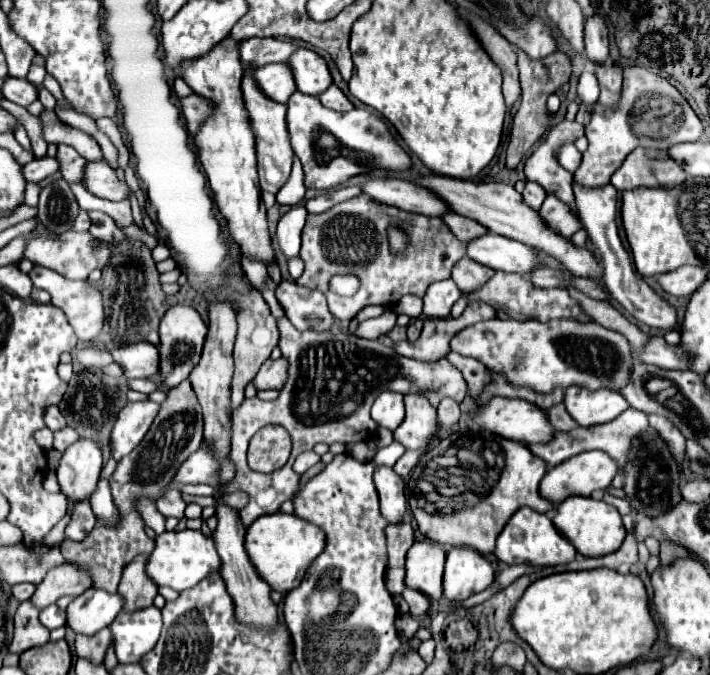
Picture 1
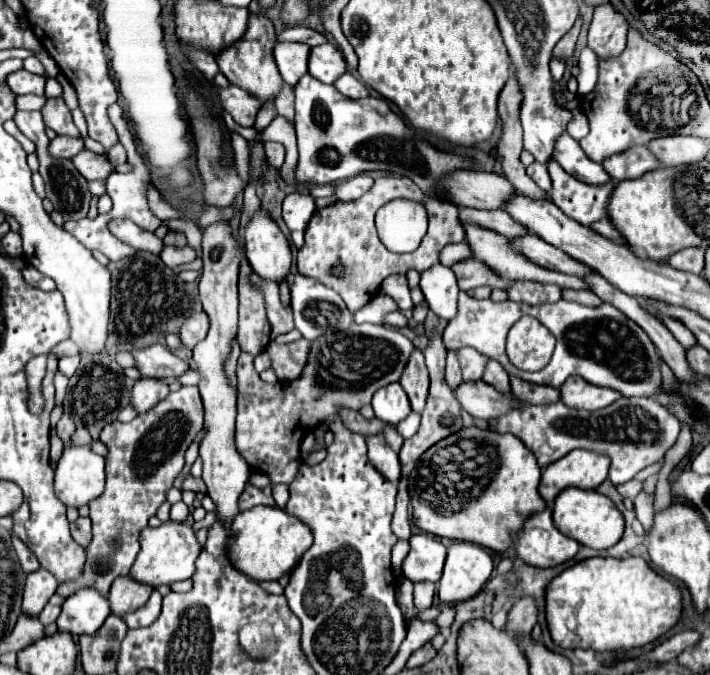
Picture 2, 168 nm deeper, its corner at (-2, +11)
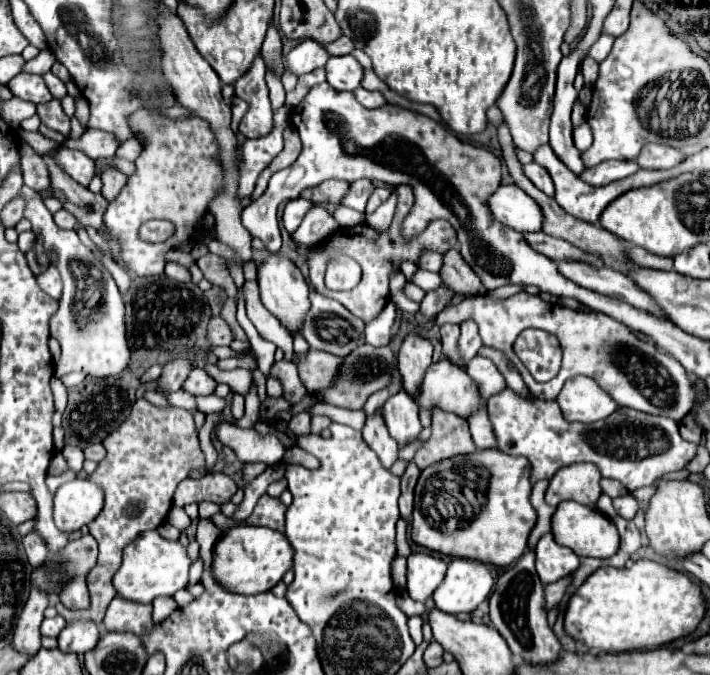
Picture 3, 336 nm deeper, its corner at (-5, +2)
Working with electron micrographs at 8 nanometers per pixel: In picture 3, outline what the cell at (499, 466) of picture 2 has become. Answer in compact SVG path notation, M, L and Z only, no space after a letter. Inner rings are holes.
M496 448L446 458L422 470L414 492L412 540L446 556L460 556L494 566L510 566L526 552L528 536L536 524L536 510L530 504L530 464L526 458L504 454Z

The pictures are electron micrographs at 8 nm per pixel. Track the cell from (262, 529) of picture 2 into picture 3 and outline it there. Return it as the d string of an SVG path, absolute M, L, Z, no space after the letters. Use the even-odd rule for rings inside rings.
M240 524L236 528L226 530L218 538L214 546L212 572L216 580L230 592L260 594L272 590L282 580L282 576L292 568L292 564L294 564L294 546L290 546L290 540L282 532L264 526Z

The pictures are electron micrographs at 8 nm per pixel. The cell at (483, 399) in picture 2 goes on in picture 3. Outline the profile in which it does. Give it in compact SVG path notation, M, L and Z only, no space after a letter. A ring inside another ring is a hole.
M450 360L436 362L428 368L420 396L422 408L432 410L440 406L460 418L470 418L486 404L470 376Z

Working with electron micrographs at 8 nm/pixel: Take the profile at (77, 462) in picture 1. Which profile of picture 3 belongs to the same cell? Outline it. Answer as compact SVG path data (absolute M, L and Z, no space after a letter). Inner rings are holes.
M74 478L72 482L66 482L58 488L56 496L54 496L54 522L62 532L72 532L72 530L80 530L82 526L90 524L102 510L104 506L104 494L102 488L94 486L94 482L90 482L90 478Z

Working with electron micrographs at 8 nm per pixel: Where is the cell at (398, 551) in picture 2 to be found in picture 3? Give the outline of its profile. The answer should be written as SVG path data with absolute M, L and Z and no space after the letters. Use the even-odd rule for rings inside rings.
M400 518L400 522L396 524L396 546L398 546L398 554L408 558L412 554L410 550L410 542L408 542L408 534L406 534L406 528L408 528L408 522Z

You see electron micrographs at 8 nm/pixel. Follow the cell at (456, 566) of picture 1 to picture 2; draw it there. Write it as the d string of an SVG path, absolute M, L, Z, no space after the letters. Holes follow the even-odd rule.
M453 541L447 549L447 561L439 579L439 599L443 603L461 603L475 597L491 577L493 561L485 547Z

